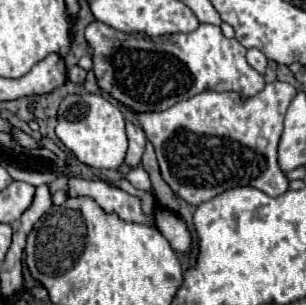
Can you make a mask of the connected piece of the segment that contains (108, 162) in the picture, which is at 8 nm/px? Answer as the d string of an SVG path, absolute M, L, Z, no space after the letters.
M72 94L58 108L58 140L86 166L98 170L116 170L124 164L128 150L126 120L122 110L102 94Z

